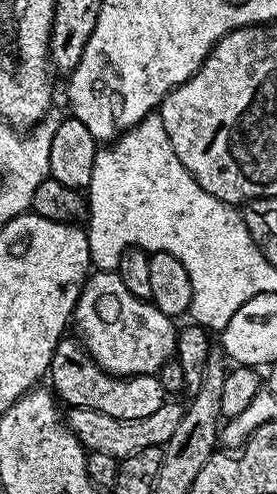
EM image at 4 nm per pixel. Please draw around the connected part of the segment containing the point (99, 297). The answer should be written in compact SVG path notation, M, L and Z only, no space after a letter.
M94 270L86 278L77 307L73 310L72 322L75 327L77 323L80 342L86 352L110 375L152 375L160 372L177 350L179 331L173 328L174 320L162 315L152 302L133 296L116 270Z

